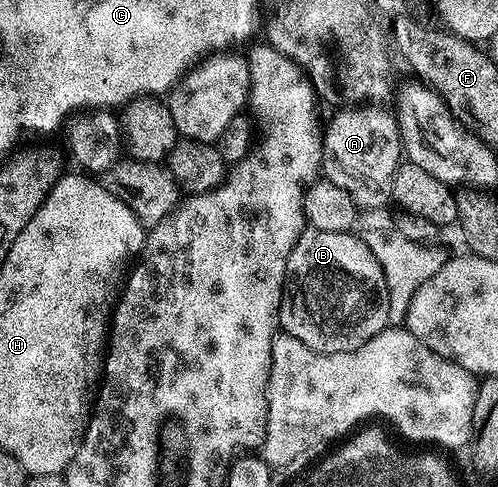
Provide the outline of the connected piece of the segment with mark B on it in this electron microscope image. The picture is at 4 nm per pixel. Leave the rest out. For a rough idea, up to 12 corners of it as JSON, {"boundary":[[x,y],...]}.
{"boundary":[[302,230],[277,321],[320,354],[390,325],[364,237]]}

